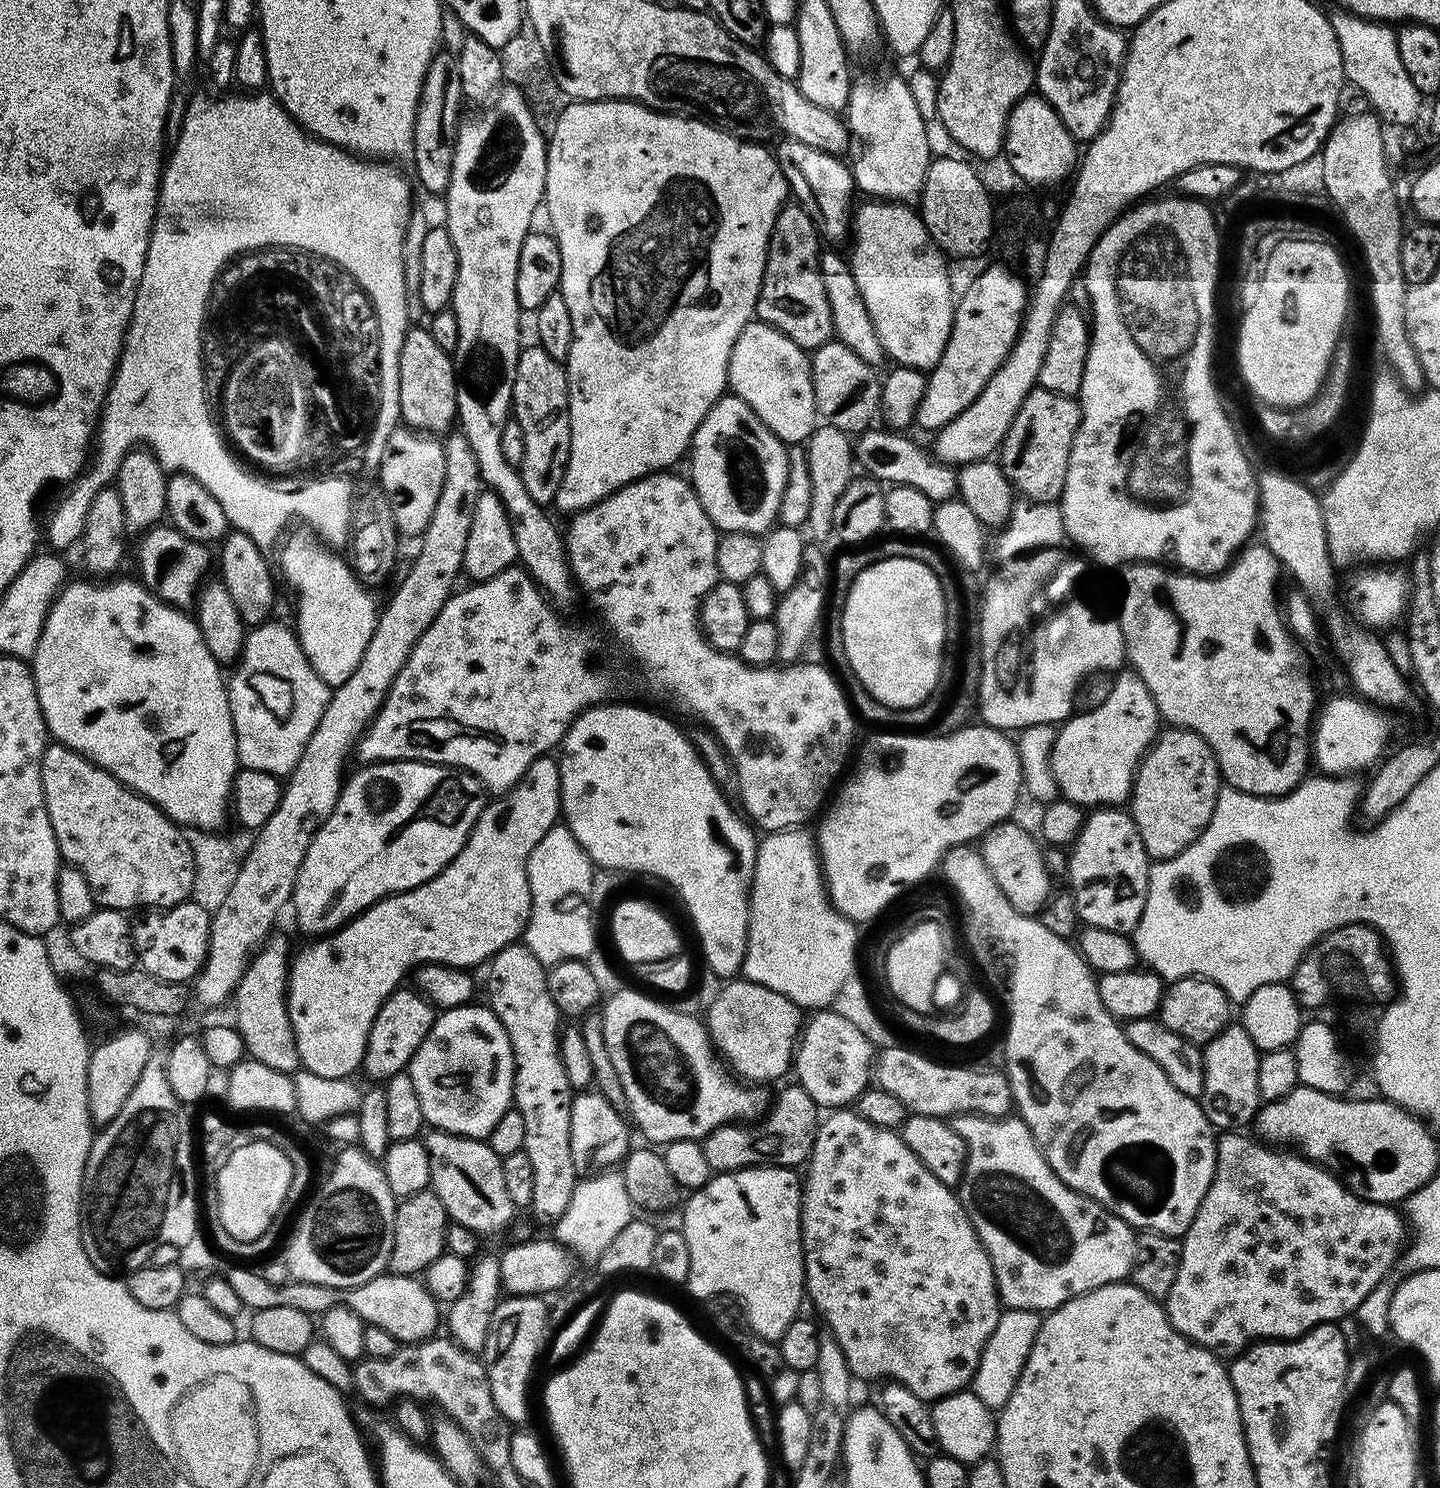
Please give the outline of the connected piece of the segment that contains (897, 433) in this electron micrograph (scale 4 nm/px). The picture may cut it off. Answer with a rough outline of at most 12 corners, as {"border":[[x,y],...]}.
{"border":[[900,430],[859,433],[867,475],[945,504],[958,472]]}

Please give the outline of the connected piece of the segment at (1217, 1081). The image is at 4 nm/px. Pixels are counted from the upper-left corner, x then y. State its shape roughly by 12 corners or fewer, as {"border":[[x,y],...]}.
{"border":[[1232,1022],[1203,1045],[1202,1107],[1240,1130],[1262,1107],[1261,1049]]}

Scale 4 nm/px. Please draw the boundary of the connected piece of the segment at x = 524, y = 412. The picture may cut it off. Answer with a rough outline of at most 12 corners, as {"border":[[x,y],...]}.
{"border":[[539,346],[518,358],[512,412],[534,502],[555,501],[570,454],[568,374]]}

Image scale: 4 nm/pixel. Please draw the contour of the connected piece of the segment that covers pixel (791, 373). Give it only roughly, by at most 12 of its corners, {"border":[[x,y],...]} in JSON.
{"border":[[750,322],[728,388],[785,445],[818,413],[809,353]]}

